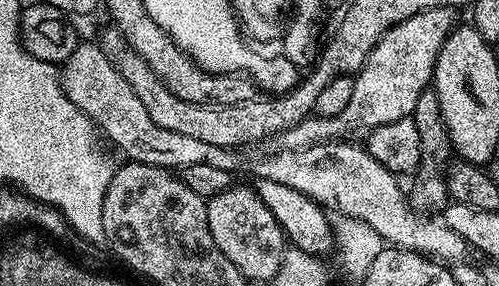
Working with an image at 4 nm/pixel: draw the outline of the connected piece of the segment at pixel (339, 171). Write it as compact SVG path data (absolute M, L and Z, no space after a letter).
M84 41L73 52L73 56L69 56L69 60L62 63L61 85L65 96L69 96L69 100L73 100L73 104L77 104L77 108L81 108L81 112L85 112L85 116L91 118L105 138L105 133L107 133L108 140L117 149L124 150L127 153L126 157L132 162L163 166L172 172L181 172L193 164L213 164L213 168L232 172L243 169L247 174L255 174L256 179L264 178L265 180L273 180L277 184L285 184L289 188L297 188L297 192L309 196L321 206L330 208L332 211L334 211L333 209L339 210L335 212L369 224L369 228L373 228L373 232L382 236L388 247L426 254L428 258L436 259L444 264L462 262L468 257L467 241L461 236L457 236L457 232L453 232L453 228L449 228L438 217L424 216L413 209L405 190L399 187L400 179L396 175L390 174L381 164L377 164L377 160L373 160L373 156L362 145L354 146L353 143L347 142L351 140L319 142L315 146L306 146L300 150L279 148L276 154L263 154L260 158L242 158L239 155L241 153L234 149L217 148L217 144L205 144L193 136L181 136L181 132L169 132L165 128L153 124L149 112L145 112L145 104L141 104L141 100L137 100L137 92L133 92L133 88L129 88L125 76L121 76L121 72L117 72L117 68L113 68L109 56L105 56L105 52L94 41Z

